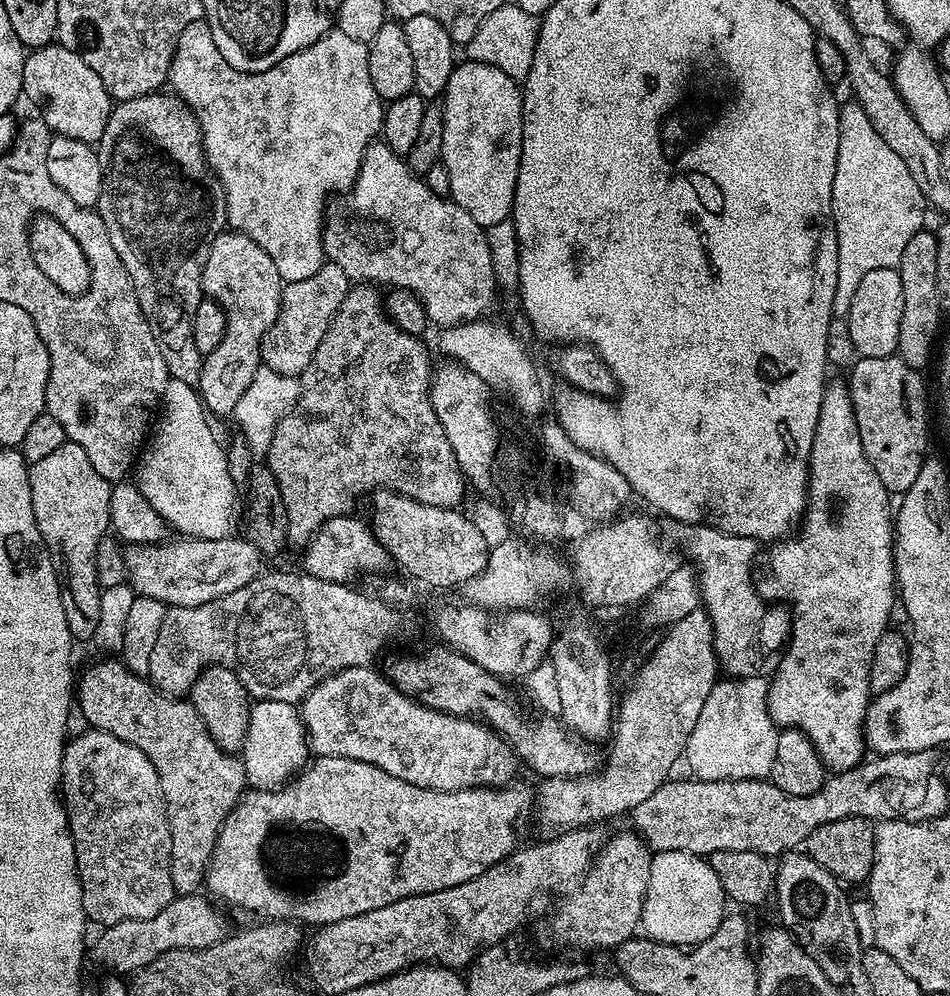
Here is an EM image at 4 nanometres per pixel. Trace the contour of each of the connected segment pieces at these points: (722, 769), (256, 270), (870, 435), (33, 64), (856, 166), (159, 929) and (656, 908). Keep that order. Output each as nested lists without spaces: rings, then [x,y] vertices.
[[[757,674],[717,681],[685,748],[685,761],[697,779],[706,781],[767,779],[777,756],[779,729],[771,723],[767,704],[767,679]]]
[[[218,227],[212,239],[208,240],[204,256],[208,259],[204,267],[204,294],[207,299],[217,300],[220,309],[224,311],[224,336],[218,342],[216,349],[204,357],[198,391],[200,399],[204,401],[205,409],[213,417],[231,417],[238,406],[238,398],[242,398],[246,386],[250,386],[254,374],[262,366],[260,347],[264,335],[272,329],[278,318],[285,281],[281,280],[274,262],[270,262],[270,254],[266,254],[266,250],[258,246],[258,242],[235,230]]]
[[[899,355],[886,358],[860,358],[846,377],[862,450],[874,466],[874,474],[889,493],[902,494],[914,486],[928,452],[928,396],[917,369],[906,366]]]
[[[59,42],[29,51],[25,55],[22,92],[40,107],[39,119],[55,135],[81,140],[90,145],[95,145],[102,138],[108,115],[114,107],[106,86],[102,86],[102,78],[90,70],[76,49],[65,48]]]
[[[845,103],[840,109],[838,162],[832,187],[832,221],[838,238],[838,284],[834,290],[833,316],[847,317],[850,298],[854,298],[858,282],[870,270],[899,269],[906,242],[925,227],[924,208],[926,201],[918,190],[918,182],[906,170],[906,162],[882,142],[860,104]]]
[[[180,894],[154,918],[134,918],[123,922],[107,925],[94,948],[97,958],[108,967],[109,971],[120,976],[127,976],[150,966],[154,958],[166,954],[166,950],[179,948],[205,948],[214,946],[219,940],[229,935],[230,927],[224,921],[224,916],[211,904],[213,901],[207,895]]]
[[[666,850],[656,852],[650,862],[650,886],[642,906],[643,935],[659,944],[691,946],[701,944],[720,928],[726,915],[726,897],[718,874],[705,857],[691,856],[689,852]]]

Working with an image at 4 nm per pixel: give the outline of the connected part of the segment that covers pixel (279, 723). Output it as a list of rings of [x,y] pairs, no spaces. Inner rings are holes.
[[[263,698],[252,704],[242,759],[247,783],[253,789],[275,790],[284,787],[309,763],[308,752],[310,748],[306,743],[304,718],[296,704]]]

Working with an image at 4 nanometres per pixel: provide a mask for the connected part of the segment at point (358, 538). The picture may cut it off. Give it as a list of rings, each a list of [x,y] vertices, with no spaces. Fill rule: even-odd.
[[[356,514],[330,517],[308,541],[303,552],[303,571],[319,580],[348,582],[359,572],[384,572],[390,565],[388,551],[376,541],[371,527],[365,521],[363,524]]]

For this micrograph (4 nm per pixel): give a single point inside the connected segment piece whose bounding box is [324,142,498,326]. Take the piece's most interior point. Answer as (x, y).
(399, 232)

